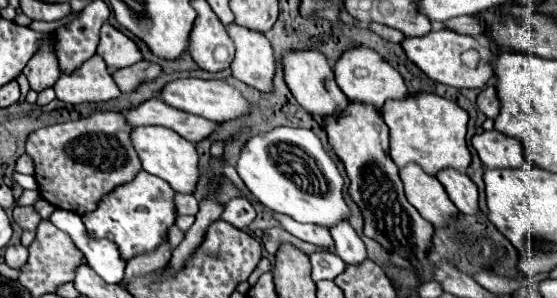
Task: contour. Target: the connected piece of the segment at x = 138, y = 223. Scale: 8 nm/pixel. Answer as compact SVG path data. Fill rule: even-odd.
M138 171L132 181L122 183L120 187L104 195L104 199L100 199L98 203L98 209L82 215L82 221L90 237L110 239L118 245L122 259L128 261L136 255L156 251L156 247L160 247L168 239L170 227L176 223L174 197L176 193L172 191L172 187L168 187L168 183L154 175L148 175L146 171Z

